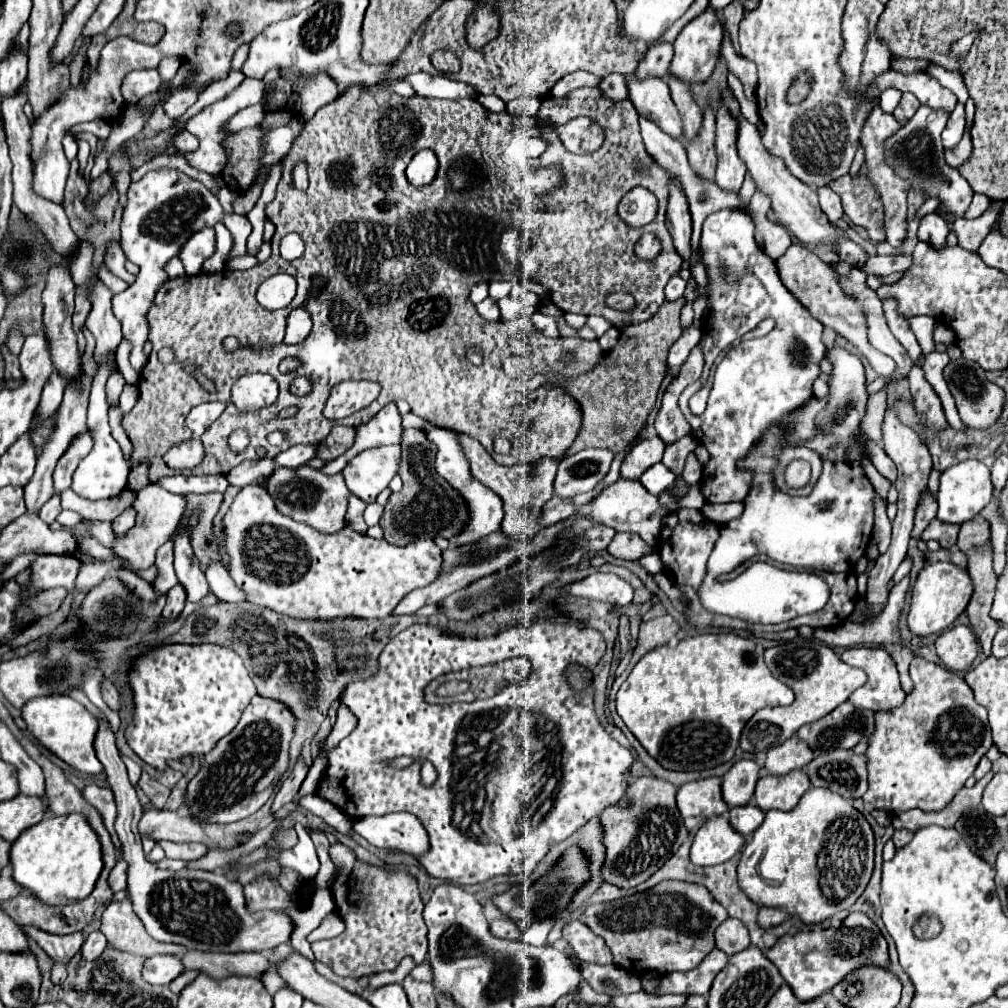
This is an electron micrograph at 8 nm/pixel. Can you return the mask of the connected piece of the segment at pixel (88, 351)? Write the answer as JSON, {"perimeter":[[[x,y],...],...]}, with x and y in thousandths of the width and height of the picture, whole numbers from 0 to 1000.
{"perimeter":[[[82,323],[81,329],[85,335],[86,341],[83,350],[81,351],[81,359],[84,365],[84,368],[90,373],[92,376],[96,370],[97,361],[91,355],[91,351],[94,345],[94,336],[93,333],[88,329],[85,323]]]}

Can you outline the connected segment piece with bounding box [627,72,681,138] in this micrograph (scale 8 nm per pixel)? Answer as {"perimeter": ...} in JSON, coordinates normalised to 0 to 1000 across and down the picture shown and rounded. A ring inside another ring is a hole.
{"perimeter":[[[628,71],[622,75],[622,89],[634,115],[650,121],[660,133],[676,137],[676,117],[670,109],[660,77],[634,79]]]}

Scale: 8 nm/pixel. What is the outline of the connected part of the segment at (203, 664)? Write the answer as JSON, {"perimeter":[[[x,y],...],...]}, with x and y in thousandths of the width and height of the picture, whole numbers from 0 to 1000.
{"perimeter":[[[160,639],[160,641],[152,641],[148,643],[144,649],[136,651],[132,657],[130,657],[130,665],[126,667],[126,675],[128,675],[128,683],[132,687],[132,714],[128,716],[126,724],[124,724],[124,732],[126,732],[126,738],[130,740],[130,744],[142,754],[146,756],[148,760],[152,760],[154,764],[162,766],[166,762],[166,756],[168,754],[180,754],[184,750],[203,750],[211,744],[213,736],[217,736],[221,730],[225,730],[237,716],[241,704],[247,700],[249,692],[255,688],[253,685],[253,679],[249,675],[249,671],[245,669],[245,663],[241,661],[241,655],[237,653],[237,649],[227,643],[227,641],[217,641],[217,639]]]}

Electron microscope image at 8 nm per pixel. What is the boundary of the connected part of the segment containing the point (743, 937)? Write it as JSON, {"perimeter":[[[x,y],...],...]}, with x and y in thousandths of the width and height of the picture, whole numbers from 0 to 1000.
{"perimeter":[[[721,911],[709,923],[711,940],[717,942],[721,948],[727,948],[743,938],[743,925],[731,911]]]}

